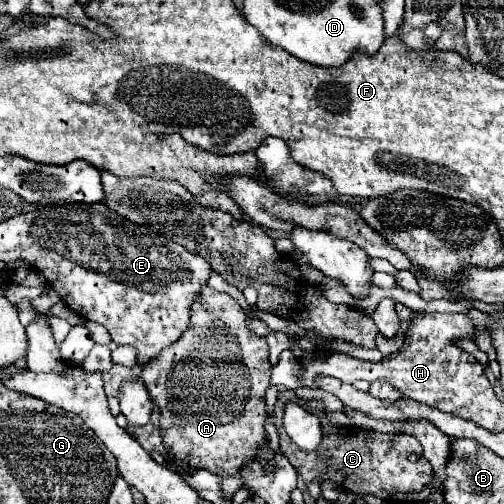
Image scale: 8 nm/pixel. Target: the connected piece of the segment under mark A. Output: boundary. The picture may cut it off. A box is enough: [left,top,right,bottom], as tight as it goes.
[141,286,271,498]

